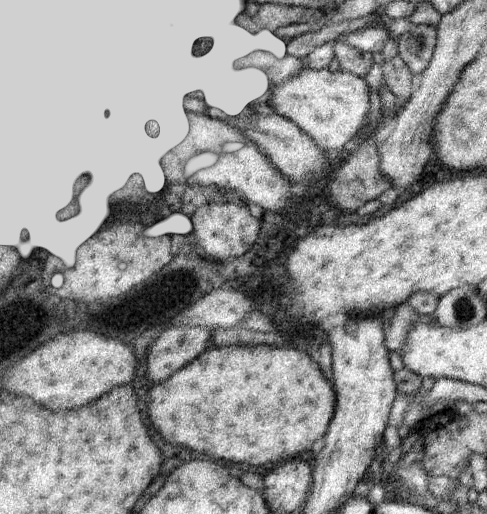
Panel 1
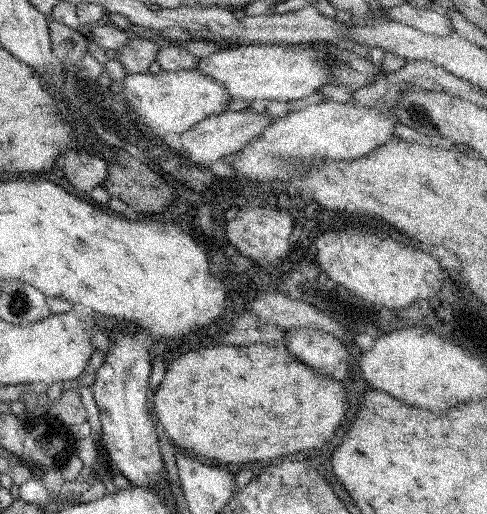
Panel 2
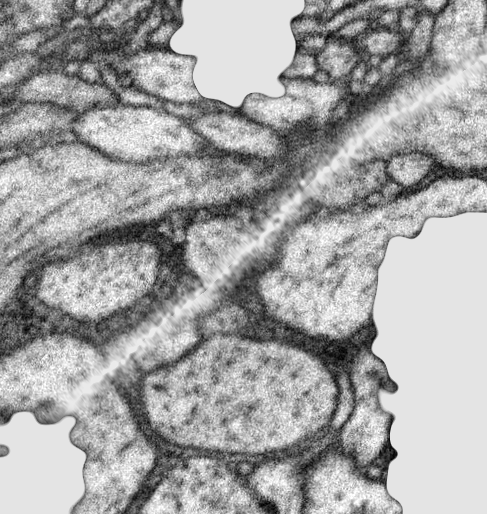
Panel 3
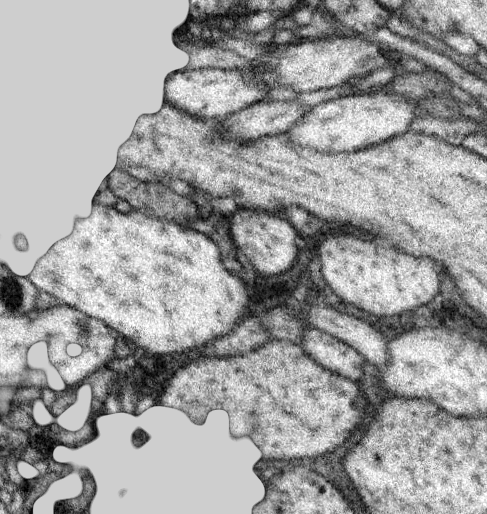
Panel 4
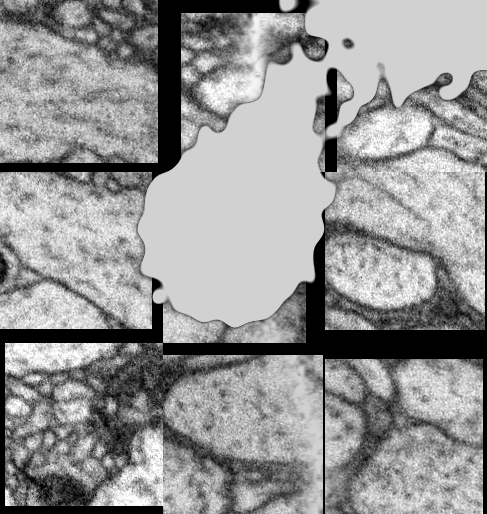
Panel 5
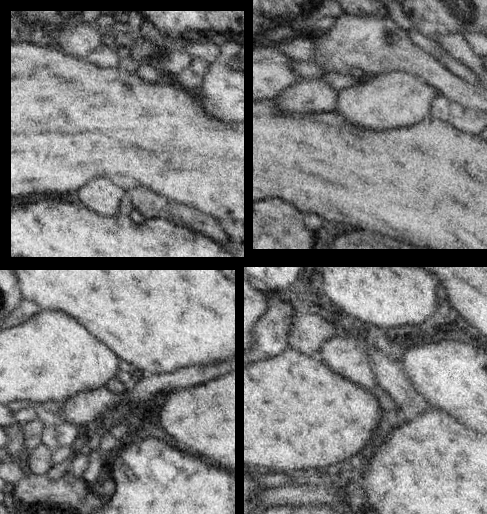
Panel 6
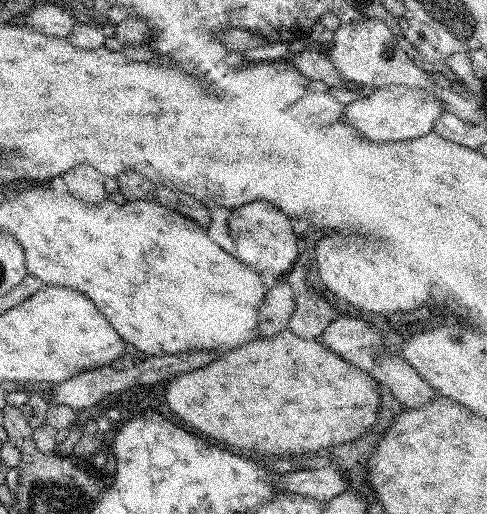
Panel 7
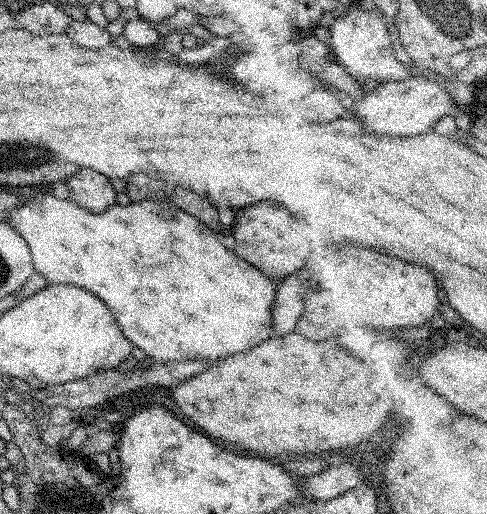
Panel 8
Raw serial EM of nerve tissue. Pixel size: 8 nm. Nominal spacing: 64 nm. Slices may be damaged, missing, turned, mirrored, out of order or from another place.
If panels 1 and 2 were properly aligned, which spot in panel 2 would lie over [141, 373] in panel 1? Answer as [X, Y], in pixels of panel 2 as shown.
[345, 373]

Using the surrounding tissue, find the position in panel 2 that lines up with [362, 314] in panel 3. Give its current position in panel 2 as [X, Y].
[132, 321]

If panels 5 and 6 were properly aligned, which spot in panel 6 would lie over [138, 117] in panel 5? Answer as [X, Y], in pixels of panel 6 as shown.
[155, 143]

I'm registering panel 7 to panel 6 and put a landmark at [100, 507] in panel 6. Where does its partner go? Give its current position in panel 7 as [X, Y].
[102, 487]

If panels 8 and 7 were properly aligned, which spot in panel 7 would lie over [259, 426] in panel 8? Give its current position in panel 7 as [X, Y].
[255, 425]

